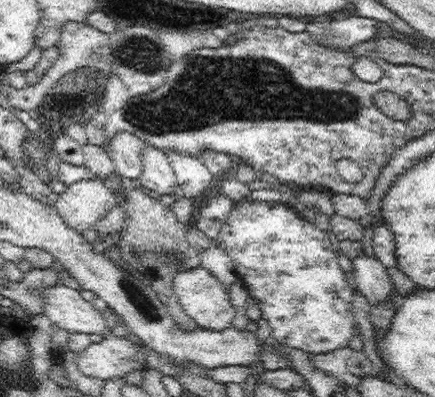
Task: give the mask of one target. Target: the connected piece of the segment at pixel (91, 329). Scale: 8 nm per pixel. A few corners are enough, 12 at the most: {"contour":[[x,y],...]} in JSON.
{"contour":[[64,284],[41,289],[43,314],[69,333],[106,337],[108,322]]}

